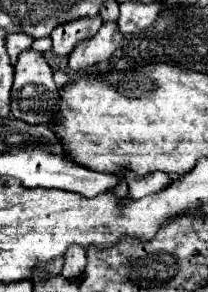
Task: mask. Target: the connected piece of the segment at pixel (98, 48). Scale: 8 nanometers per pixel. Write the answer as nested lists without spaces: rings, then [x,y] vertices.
[[[114,22],[102,24],[102,28],[98,30],[96,36],[92,36],[88,42],[82,42],[80,46],[76,46],[76,50],[70,54],[68,66],[74,72],[80,72],[80,70],[100,64],[114,54],[120,40],[122,40],[122,34]]]

